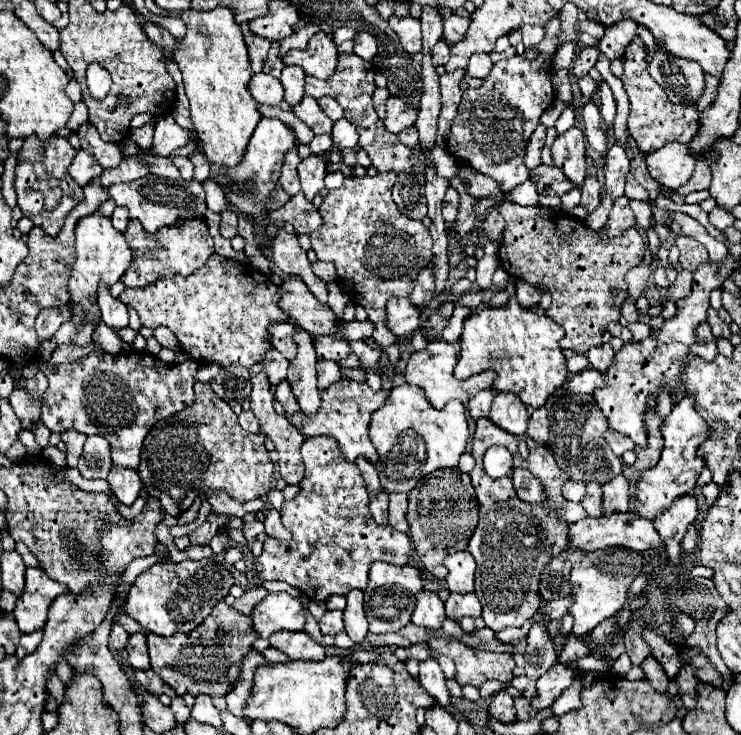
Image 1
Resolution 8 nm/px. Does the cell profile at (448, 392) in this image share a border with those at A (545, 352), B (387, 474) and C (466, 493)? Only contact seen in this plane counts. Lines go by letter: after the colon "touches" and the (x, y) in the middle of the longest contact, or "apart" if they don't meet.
A: touches (473, 374)
B: touches (428, 401)
C: apart

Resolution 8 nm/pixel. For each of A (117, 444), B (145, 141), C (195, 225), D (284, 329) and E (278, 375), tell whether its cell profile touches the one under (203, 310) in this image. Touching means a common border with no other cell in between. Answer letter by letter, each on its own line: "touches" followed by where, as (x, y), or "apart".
A: touches (194, 360)
B: apart
C: touches (173, 276)
D: touches (268, 329)
E: touches (266, 353)

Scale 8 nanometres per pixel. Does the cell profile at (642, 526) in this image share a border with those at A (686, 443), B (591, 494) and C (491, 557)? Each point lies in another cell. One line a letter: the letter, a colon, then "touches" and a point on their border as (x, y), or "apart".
A: touches (641, 517)
B: touches (594, 517)
C: touches (567, 542)

